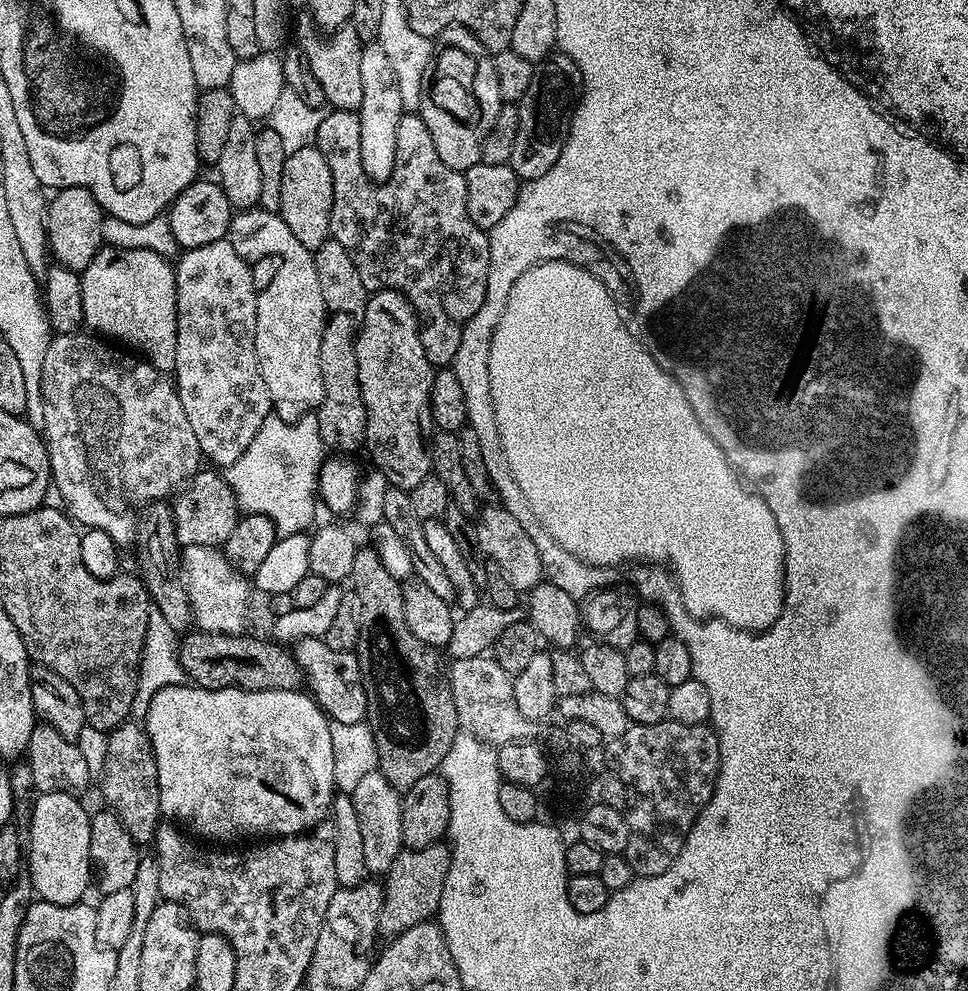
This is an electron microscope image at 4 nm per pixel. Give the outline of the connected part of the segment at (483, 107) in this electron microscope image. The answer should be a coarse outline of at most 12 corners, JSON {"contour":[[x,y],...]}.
{"contour":[[447,28],[418,115],[455,172],[481,163],[501,106],[482,42]]}

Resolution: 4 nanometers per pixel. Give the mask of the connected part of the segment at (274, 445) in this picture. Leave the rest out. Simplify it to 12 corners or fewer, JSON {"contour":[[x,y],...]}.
{"contour":[[268,415],[226,468],[237,509],[281,537],[316,516],[316,415]]}

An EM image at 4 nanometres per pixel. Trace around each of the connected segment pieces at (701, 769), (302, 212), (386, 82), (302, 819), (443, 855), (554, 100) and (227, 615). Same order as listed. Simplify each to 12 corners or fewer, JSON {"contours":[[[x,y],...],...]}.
{"contours":[[[629,723],[624,756],[637,877],[678,858],[720,773],[716,731]],[[309,146],[282,170],[280,216],[302,246],[330,236],[334,178]],[[364,44],[362,170],[387,182],[406,116],[390,54]],[[158,690],[161,817],[201,841],[329,815],[307,691]],[[445,843],[401,849],[385,873],[380,936],[437,915]],[[554,50],[518,101],[508,159],[521,181],[562,154],[582,70]],[[183,546],[202,632],[249,631],[254,588],[220,548]]]}

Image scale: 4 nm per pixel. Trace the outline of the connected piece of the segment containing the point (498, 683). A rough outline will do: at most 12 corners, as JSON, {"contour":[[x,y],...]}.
{"contour":[[491,655],[452,660],[461,729],[499,746],[533,735]]}

